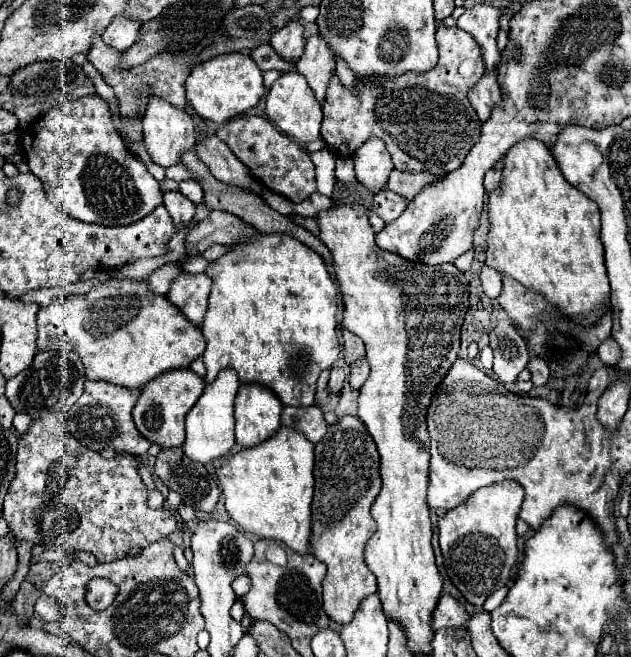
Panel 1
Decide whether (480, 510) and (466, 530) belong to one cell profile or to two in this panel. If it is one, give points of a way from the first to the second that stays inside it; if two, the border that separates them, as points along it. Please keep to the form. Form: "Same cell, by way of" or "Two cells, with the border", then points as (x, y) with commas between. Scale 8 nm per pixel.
Same cell, by way of (469, 519)

